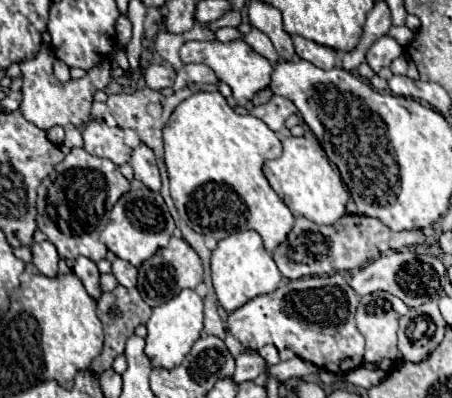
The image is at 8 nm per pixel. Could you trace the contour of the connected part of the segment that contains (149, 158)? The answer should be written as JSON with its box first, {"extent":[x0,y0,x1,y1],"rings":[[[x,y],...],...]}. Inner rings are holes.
{"extent":[132,144,160,190],"rings":[[[140,144],[138,148],[134,148],[132,152],[132,168],[134,168],[134,178],[144,182],[144,186],[148,186],[150,190],[160,190],[160,172],[156,166],[156,158],[150,146]]]}

